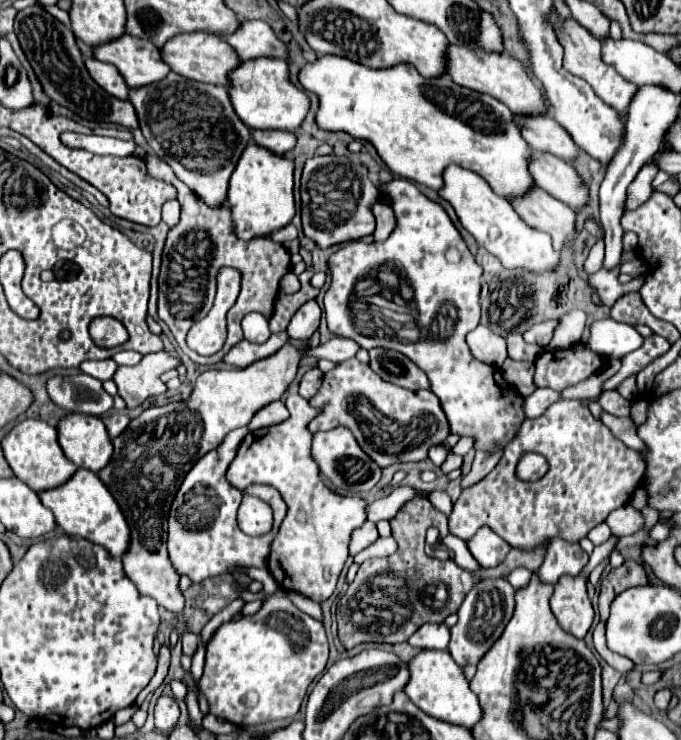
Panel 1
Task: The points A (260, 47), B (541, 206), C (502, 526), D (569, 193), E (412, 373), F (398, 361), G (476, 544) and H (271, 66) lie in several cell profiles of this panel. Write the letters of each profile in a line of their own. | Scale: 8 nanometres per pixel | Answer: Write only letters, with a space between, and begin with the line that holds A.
A
B
C
D
E F
G
H

